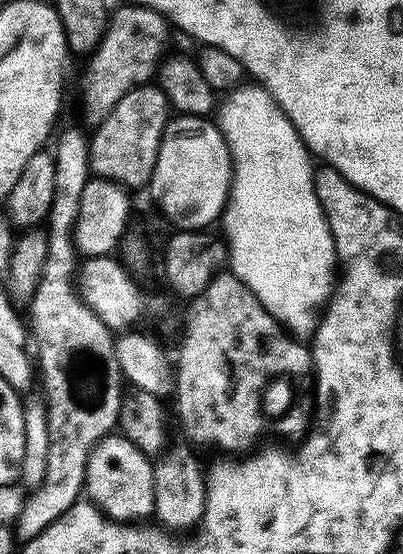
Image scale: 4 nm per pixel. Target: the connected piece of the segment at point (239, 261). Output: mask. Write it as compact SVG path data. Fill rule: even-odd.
M242 86L237 88L236 91L228 93L219 106L219 116L221 112L219 127L222 136L225 138L225 144L229 148L229 158L233 161L233 182L229 189L229 203L225 205L223 213L223 221L225 220L225 232L223 231L223 236L229 246L229 264L231 265L231 271L254 292L259 298L259 302L263 302L263 306L281 325L298 338L309 338L316 332L319 317L322 315L323 309L328 305L335 291L335 249L333 247L333 235L329 232L329 224L325 220L323 210L319 206L319 198L315 194L315 186L313 185L315 164L312 164L314 161L311 159L309 149L305 147L305 143L301 140L301 135L297 133L295 126L287 118L285 111L273 101L273 96L269 91L260 86L249 87Z

